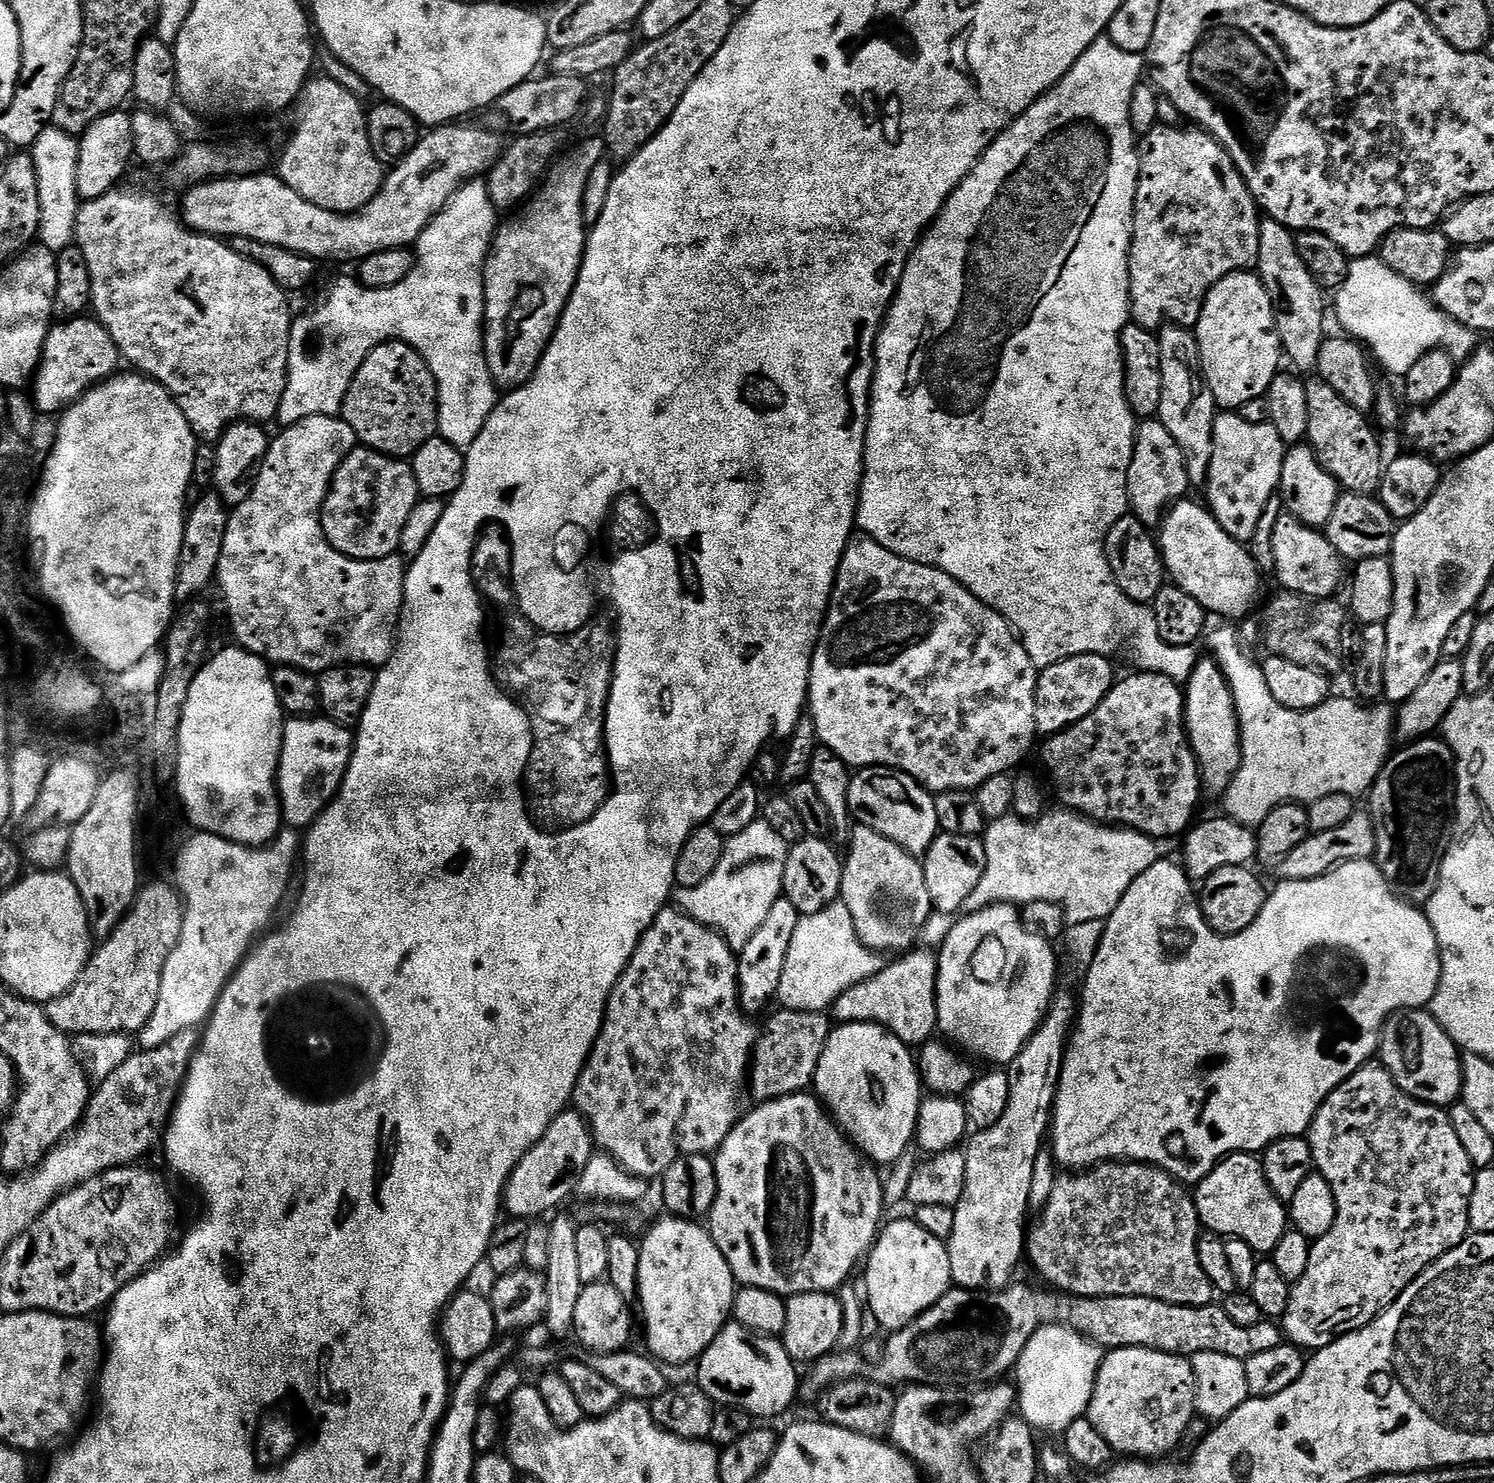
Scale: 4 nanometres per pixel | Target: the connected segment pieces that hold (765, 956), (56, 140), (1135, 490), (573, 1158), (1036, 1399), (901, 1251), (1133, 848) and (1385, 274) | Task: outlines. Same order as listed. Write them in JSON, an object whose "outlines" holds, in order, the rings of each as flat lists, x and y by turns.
{"outlines":[[[781,898,770,906,770,914,762,921,762,926,754,933,754,938,739,949,738,986,740,987,740,1006,745,1012,755,1014,777,999,782,982,782,970,786,970,786,954,790,950,790,941,794,939,794,930,798,930,801,915,794,902]],[[55,126,44,128,30,149,30,155,38,174,38,206,40,207,38,240,57,254,73,247,76,238,76,219,82,203,76,189,79,149,80,141,77,137,66,134,66,130,58,130]],[[1158,418,1139,421,1134,454,1130,458,1130,470,1126,474,1126,486,1131,515,1137,516,1149,526,1159,525,1168,509,1189,495,1190,481,1182,446,1174,442,1170,430,1166,430,1166,426,1162,426]],[[575,1110,559,1112,554,1122,550,1122,546,1134,542,1134,539,1142,525,1154,522,1162,518,1162,518,1166,513,1170,508,1185,504,1187,503,1211,509,1217,518,1220,531,1221,533,1218,544,1218,544,1215,547,1217,549,1213,556,1210,551,1208,558,1207,568,1195,576,1192,578,1182,582,1178,582,1170,586,1170,586,1162,590,1162,592,1155,594,1155,594,1141,584,1117]],[[1047,1324,1026,1342,1014,1369,1018,1389,1018,1412,1037,1433,1063,1434,1070,1422,1078,1422,1088,1415,1094,1394,1096,1375,1100,1369,1102,1349,1061,1324]],[[915,1219,890,1220,881,1227,880,1235,866,1257,868,1269,864,1272,862,1288,871,1319,873,1316,882,1327,888,1328,889,1333,893,1333,930,1310,930,1306,934,1306,934,1302,953,1287,953,1282,945,1241,918,1226]],[[1059,810,1045,811,1029,822,1015,814,1009,814,991,821,982,837,986,850,986,874,982,874,978,886,974,886,974,894,966,898,963,911,977,912,989,908,991,904,1014,904,1023,906,1034,902,1054,902,1064,909,1064,919,1069,925,1078,922,1107,921,1118,902,1134,886,1134,882,1158,859,1157,841,1132,828,1109,826,1078,812]],[[1375,255,1361,256,1349,263,1346,278,1335,289,1336,316,1345,328,1343,331,1367,346,1375,363,1396,378,1402,378,1422,354,1435,348,1449,352,1458,362,1467,360,1478,347,1477,333,1447,316,1437,308,1435,299,1424,292,1427,291,1423,287,1402,278]]]}

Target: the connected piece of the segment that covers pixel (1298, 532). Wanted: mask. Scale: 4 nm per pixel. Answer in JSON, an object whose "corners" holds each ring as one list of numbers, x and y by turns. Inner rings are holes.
{"corners":[[1281,514,1278,518,1278,526,1274,526,1274,566,1276,571,1274,579,1280,583,1279,587,1286,592,1297,592,1299,596,1308,596,1312,600,1327,601,1327,596,1332,596,1340,588,1340,579,1345,579,1346,564,1340,559,1338,550,1328,540,1323,531,1311,528,1303,524,1298,518]]}

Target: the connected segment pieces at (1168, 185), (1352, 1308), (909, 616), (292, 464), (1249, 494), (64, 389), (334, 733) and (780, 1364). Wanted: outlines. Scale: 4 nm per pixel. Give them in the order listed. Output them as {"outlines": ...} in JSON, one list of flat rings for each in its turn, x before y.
{"outlines":[[[1157,122,1138,144,1140,177,1136,187,1136,209,1132,219,1132,244,1128,247,1128,303,1130,305,1131,319,1142,327,1151,330,1159,330,1169,321,1180,324,1184,328,1195,329,1197,322,1200,321,1202,306,1204,305,1204,299,1208,297,1208,291,1230,273,1251,269,1260,258,1258,246,1260,245,1260,222,1262,216,1258,211,1255,198,1250,194,1242,174,1237,170,1230,158,1230,154,1203,128,1199,126,1180,127,1176,124]],[[1380,1062,1363,1064,1350,1079,1339,1084,1324,1099,1315,1118,1312,1119,1306,1139,1312,1151,1315,1171,1322,1178,1326,1178,1326,1182,1330,1182,1330,1186,1334,1190,1336,1217,1334,1218,1334,1226,1330,1226,1328,1233,1322,1238,1312,1241,1310,1263,1306,1266,1306,1274,1302,1274,1302,1278,1298,1278,1298,1282,1292,1285,1290,1306,1286,1306,1286,1314,1282,1318,1282,1332,1295,1347,1301,1350,1315,1350,1330,1346,1338,1338,1365,1328,1371,1320,1381,1316,1434,1261,1442,1258,1450,1250,1454,1250,1469,1236,1470,1194,1474,1194,1477,1169,1472,1167,1458,1134,1454,1134,1454,1126,1450,1122,1448,1112,1443,1107,1424,1104,1421,1100,1415,1100,1413,1096,1403,1092,1388,1073,1388,1069]],[[856,538,849,543,836,571,836,585,816,647,812,650,812,669,808,679,807,711,816,727,816,739,823,747,834,750,853,769,896,768,907,776,913,776,918,783,933,793,975,790,986,778,1011,773,1012,767,1032,748,1032,739,1037,739,1034,722,1034,698,1038,670,1030,662,1020,637,990,606,986,606,970,590,966,590,950,574,933,564,919,564,886,550,878,542,867,538]],[[339,415,308,417,304,421,285,427,281,436,271,437,268,453,260,467,260,473,256,484,250,490,250,498,246,502,235,505,231,509,226,526,226,534,222,542,222,554,216,567,216,580,220,592,224,595,224,604,228,607,228,624,232,627,232,636,237,645,253,652,263,658,272,666,287,666,299,668,302,672,319,674,335,664,366,664,369,666,383,666,392,656,394,645,398,639,398,621,400,609,404,607,404,578,406,564,399,555,387,556,381,560,355,560,330,546,326,534,322,530,320,511,324,505,324,499,328,493,328,487,332,485,332,476,338,470,338,466,350,455,358,441,354,430]],[[1224,410,1219,413,1214,422,1214,454,1210,458,1210,470,1206,481,1208,488,1208,500,1206,507,1212,513,1212,517,1230,534,1230,538,1241,542,1250,542,1258,530,1258,522,1270,502,1270,498,1280,491,1280,479,1282,478,1282,462,1286,445,1282,434,1271,424,1255,424,1246,422,1235,411]],[[77,318,51,325,44,342,44,352,40,355,40,364,31,381,30,399,37,413,63,413,72,407,97,384,103,384,117,375,116,368,122,364,122,357,114,338,95,318]],[[292,718,285,723,282,754,276,775,280,814,290,828,307,830,340,791,350,766,354,732,327,718]],[[729,1322,725,1324,721,1332,718,1333,718,1335,716,1335,716,1337,714,1338,714,1342,712,1343,712,1345,710,1345,702,1355,700,1355,698,1367,700,1367,700,1369,698,1369,696,1372,697,1378,695,1377,695,1379,698,1381,698,1387,700,1387,701,1390,704,1391,704,1393,706,1393,706,1395,709,1396,712,1401,720,1406,727,1406,729,1408,741,1408,742,1410,746,1410,754,1418,760,1418,760,1416,782,1415,783,1412,786,1411,787,1408,795,1402,796,1392,798,1396,798,1389,802,1384,801,1377,796,1377,796,1371,798,1371,797,1365,790,1358,790,1354,786,1354,783,1343,781,1343,781,1341,777,1339,777,1337,760,1336,756,1332,746,1330,745,1328,743,1328,743,1326,741,1326,741,1324,737,1324,735,1322]]]}

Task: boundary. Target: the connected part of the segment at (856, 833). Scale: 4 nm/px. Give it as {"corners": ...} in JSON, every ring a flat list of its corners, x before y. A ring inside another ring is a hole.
{"corners":[[863,826,851,829,848,842,848,856,846,852,842,860,844,873,840,887,840,900,846,906,846,910,850,910,850,918,854,918,854,930,858,938,866,947,881,954,889,954,888,952,903,954,909,951,917,943,915,940,918,940,923,933,928,919,934,915,930,890,926,890,923,863,902,846,890,842,882,834]]}

